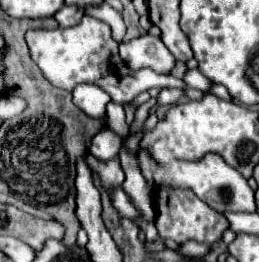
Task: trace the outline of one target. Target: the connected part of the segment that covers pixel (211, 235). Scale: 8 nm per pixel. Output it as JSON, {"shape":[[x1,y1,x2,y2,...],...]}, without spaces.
{"shape":[[156,189,154,191,154,205,156,205,156,227,158,235,164,239,172,239,176,243,186,243,190,239,198,243,214,243,220,239,224,229,228,229,228,221,210,209,204,201,200,201,190,191,172,191,172,189]]}

